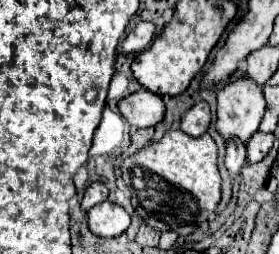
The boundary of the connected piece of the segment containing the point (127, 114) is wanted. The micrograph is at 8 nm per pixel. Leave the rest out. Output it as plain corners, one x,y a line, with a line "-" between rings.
142,88
122,98
118,102
118,110
134,128
150,128
162,122
166,104
158,94

